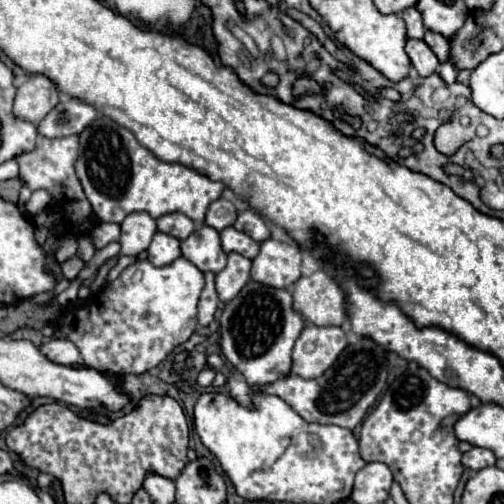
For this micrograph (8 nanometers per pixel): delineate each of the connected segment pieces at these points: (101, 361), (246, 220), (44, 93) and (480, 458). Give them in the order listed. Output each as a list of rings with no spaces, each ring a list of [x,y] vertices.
[[[183,256],[161,268],[153,266],[149,260],[137,262],[95,294],[99,314],[93,310],[93,316],[87,318],[85,312],[81,312],[77,318],[75,310],[67,310],[55,330],[55,336],[71,340],[89,368],[111,374],[147,372],[163,362],[175,346],[187,342],[195,332],[197,302],[203,286],[203,272]]]
[[[245,210],[245,212],[241,212],[239,216],[237,216],[237,222],[233,224],[237,230],[243,230],[245,234],[249,234],[253,240],[257,240],[257,242],[263,242],[263,240],[267,240],[269,238],[269,226],[267,226],[267,222],[265,222],[265,218],[263,216],[259,216],[257,212],[253,212],[253,210]]]
[[[31,76],[17,88],[13,114],[21,120],[39,124],[59,102],[59,92],[47,76]]]
[[[473,446],[469,452],[463,454],[463,466],[471,468],[471,470],[481,470],[481,468],[487,468],[487,466],[495,466],[495,462],[497,462],[495,454],[487,448]]]

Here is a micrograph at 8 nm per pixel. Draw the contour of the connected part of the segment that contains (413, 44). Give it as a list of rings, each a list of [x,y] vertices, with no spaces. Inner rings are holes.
[[[407,40],[405,50],[413,62],[413,68],[419,72],[419,76],[431,76],[437,70],[439,60],[423,40]]]

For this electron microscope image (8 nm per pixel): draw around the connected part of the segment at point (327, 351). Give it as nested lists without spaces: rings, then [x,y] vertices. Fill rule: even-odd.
[[[307,324],[293,346],[293,372],[301,378],[321,376],[347,346],[339,326]]]

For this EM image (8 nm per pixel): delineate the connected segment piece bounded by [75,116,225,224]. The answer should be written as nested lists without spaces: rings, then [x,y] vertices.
[[[97,116],[97,120],[79,134],[79,140],[81,148],[75,170],[85,196],[101,222],[121,224],[121,220],[131,212],[149,212],[153,218],[181,212],[193,222],[203,224],[209,204],[221,198],[225,188],[223,182],[213,182],[187,166],[155,158],[127,128],[107,116]]]

